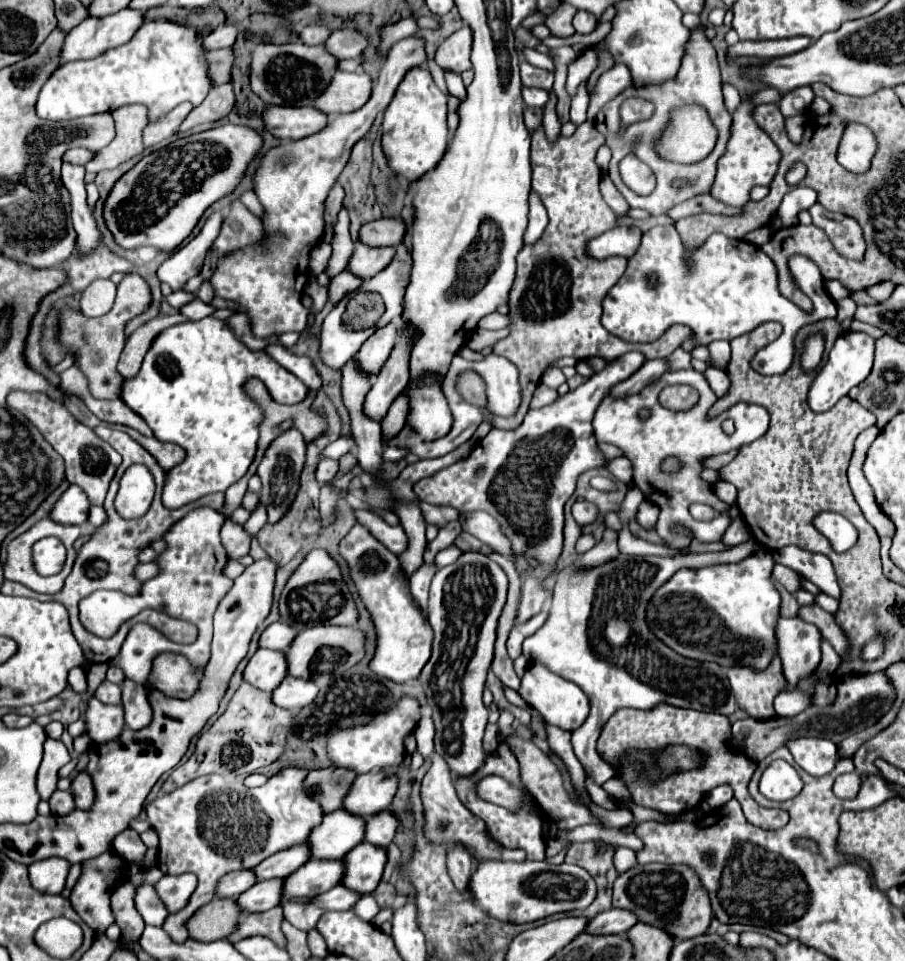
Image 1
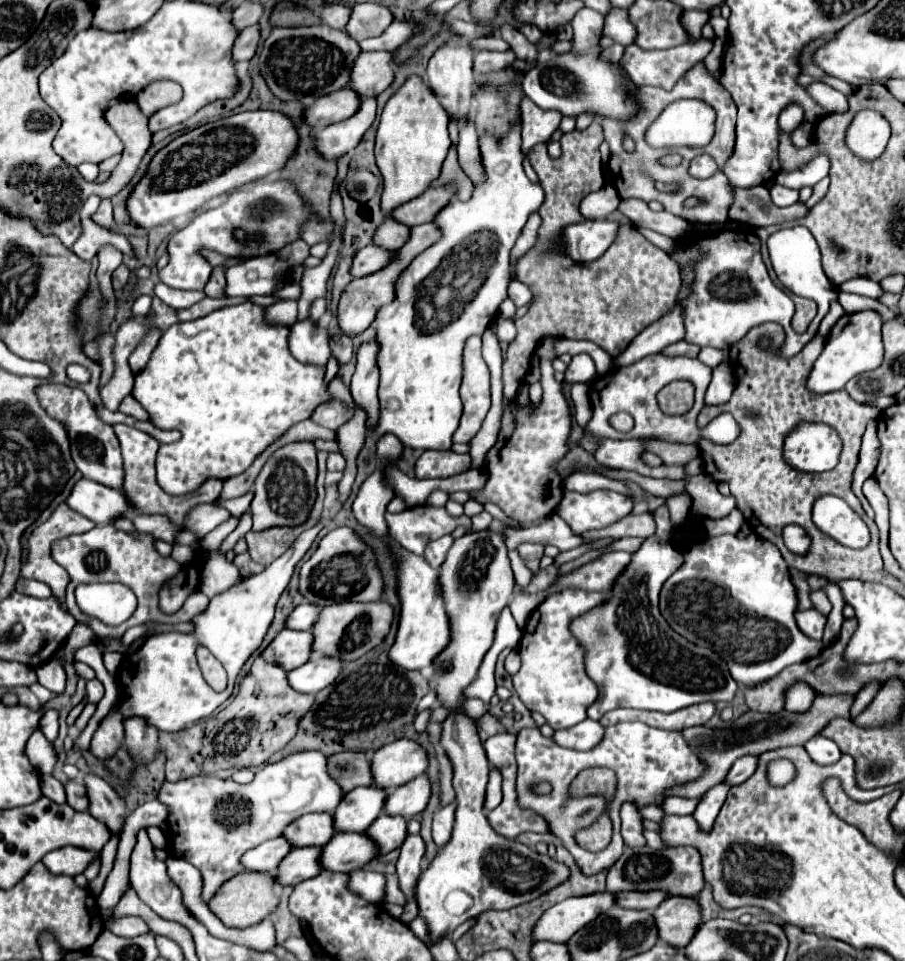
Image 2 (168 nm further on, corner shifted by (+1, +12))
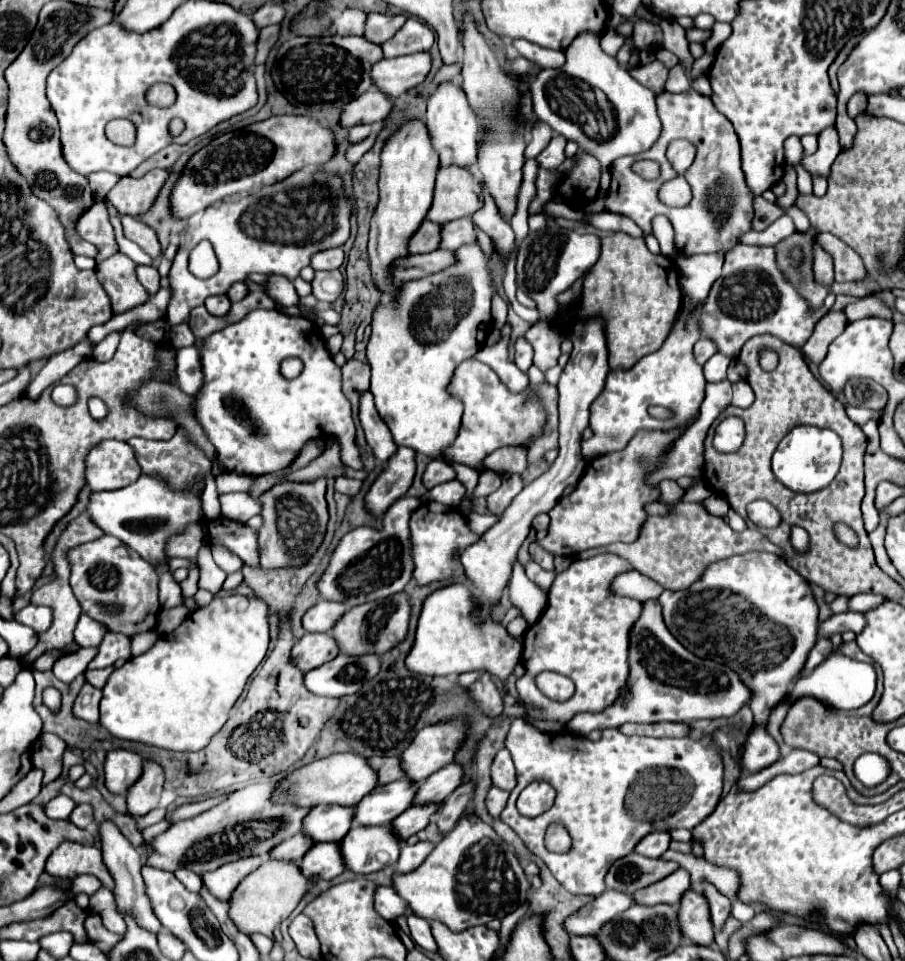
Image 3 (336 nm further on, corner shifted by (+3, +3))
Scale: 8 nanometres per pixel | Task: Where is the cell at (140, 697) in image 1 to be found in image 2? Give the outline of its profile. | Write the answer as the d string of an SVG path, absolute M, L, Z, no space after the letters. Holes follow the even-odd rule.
M128 717L124 721L126 737L124 745L138 763L148 763L158 751L158 729L148 723L146 717Z

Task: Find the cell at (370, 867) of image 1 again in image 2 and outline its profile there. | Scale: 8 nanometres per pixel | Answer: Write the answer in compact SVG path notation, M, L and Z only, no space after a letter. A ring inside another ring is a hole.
M380 815L366 831L366 835L378 845L378 855L386 855L402 845L406 837L406 819Z

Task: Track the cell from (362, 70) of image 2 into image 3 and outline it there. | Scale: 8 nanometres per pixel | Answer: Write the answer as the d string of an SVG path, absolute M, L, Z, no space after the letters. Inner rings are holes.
M416 52L400 58L384 58L372 68L372 78L378 90L396 98L422 84L432 68L430 52Z

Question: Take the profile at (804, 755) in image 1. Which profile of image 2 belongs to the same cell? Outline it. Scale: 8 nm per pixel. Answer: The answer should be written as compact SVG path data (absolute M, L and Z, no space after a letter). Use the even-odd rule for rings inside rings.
M814 735L812 739L808 739L804 749L808 751L810 759L818 765L832 765L842 757L838 745L824 735Z

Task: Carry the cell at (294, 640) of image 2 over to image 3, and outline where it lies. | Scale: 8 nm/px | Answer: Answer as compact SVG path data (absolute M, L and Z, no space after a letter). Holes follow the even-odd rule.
M330 632L304 634L292 650L292 660L296 662L296 666L300 666L300 670L308 672L334 660L338 654L340 648Z

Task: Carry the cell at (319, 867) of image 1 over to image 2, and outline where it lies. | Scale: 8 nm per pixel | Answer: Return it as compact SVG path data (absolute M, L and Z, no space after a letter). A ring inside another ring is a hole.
M334 833L326 847L322 847L320 863L324 871L350 873L374 857L376 845L366 833Z

